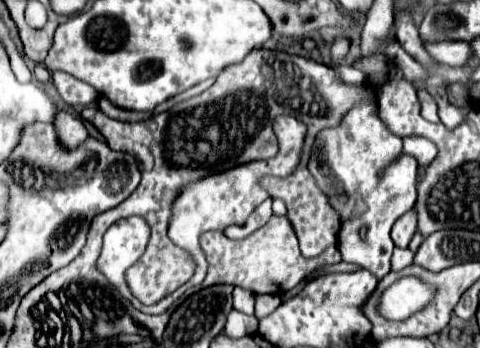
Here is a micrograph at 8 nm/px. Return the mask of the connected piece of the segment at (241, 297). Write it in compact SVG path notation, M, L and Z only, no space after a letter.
M236 287L234 303L236 303L236 309L238 309L238 311L242 311L242 313L246 313L246 315L254 315L254 293Z

